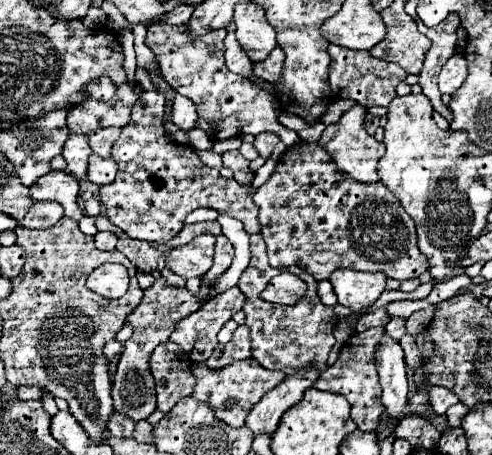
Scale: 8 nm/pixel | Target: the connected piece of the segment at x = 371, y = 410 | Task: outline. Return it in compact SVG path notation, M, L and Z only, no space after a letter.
M371 327L363 333L353 333L343 345L339 359L315 381L317 389L339 393L351 403L353 421L357 423L359 431L373 431L379 425L381 415L383 415L381 387L379 387L379 377L377 377L377 369L373 363L373 355L381 337L383 337L383 327Z

